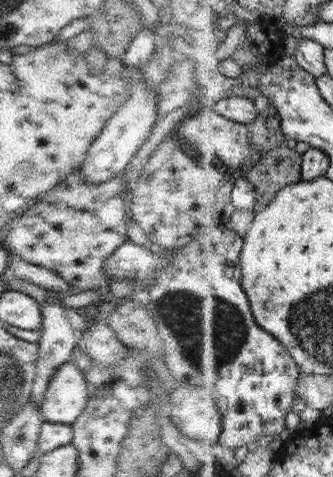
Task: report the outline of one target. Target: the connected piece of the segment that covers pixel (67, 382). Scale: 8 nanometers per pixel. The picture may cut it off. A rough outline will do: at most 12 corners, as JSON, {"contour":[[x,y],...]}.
{"contour":[[59,366],[40,404],[44,421],[72,425],[88,401],[85,372]]}

